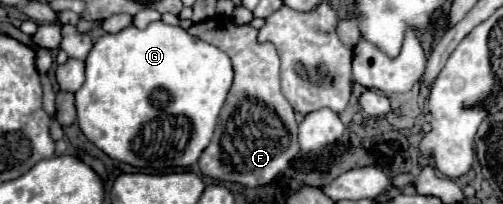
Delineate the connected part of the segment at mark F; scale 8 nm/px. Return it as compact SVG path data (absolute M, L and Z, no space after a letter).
M215 16L207 22L193 24L189 34L221 48L231 58L235 70L235 80L219 114L213 140L199 158L201 174L249 188L269 184L299 154L295 112L279 86L277 50L269 42L257 42L257 28L239 26L227 16Z

